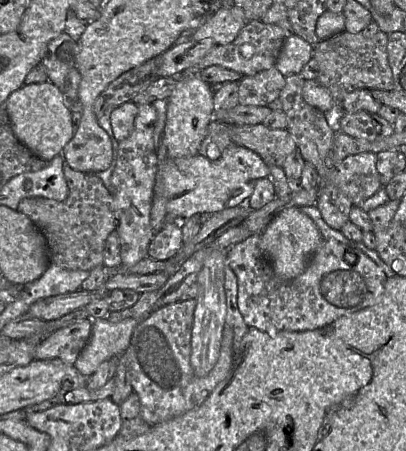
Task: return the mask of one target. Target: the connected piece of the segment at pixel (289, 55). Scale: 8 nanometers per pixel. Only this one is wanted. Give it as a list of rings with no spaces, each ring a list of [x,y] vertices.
[[[293,33],[286,36],[275,66],[284,76],[299,75],[313,55],[314,46]]]

